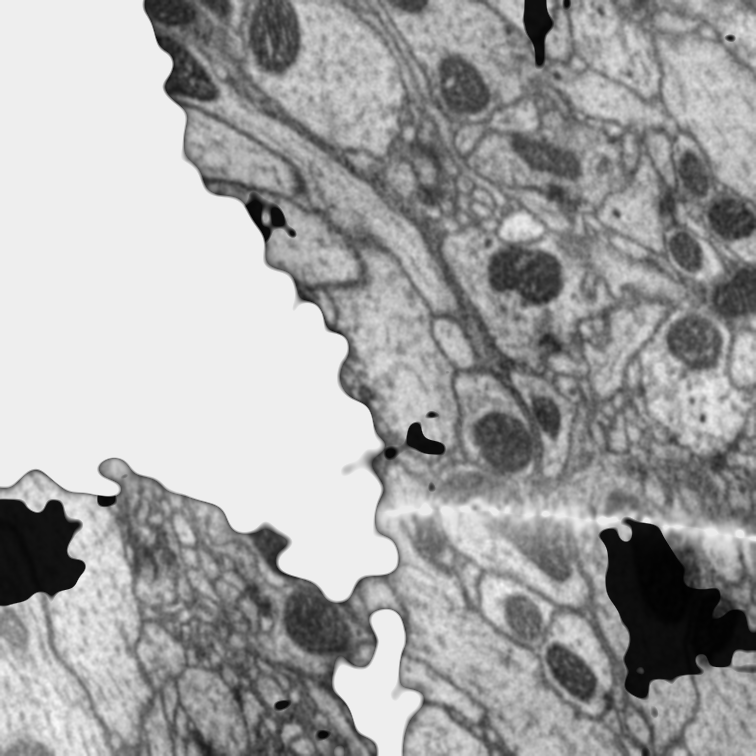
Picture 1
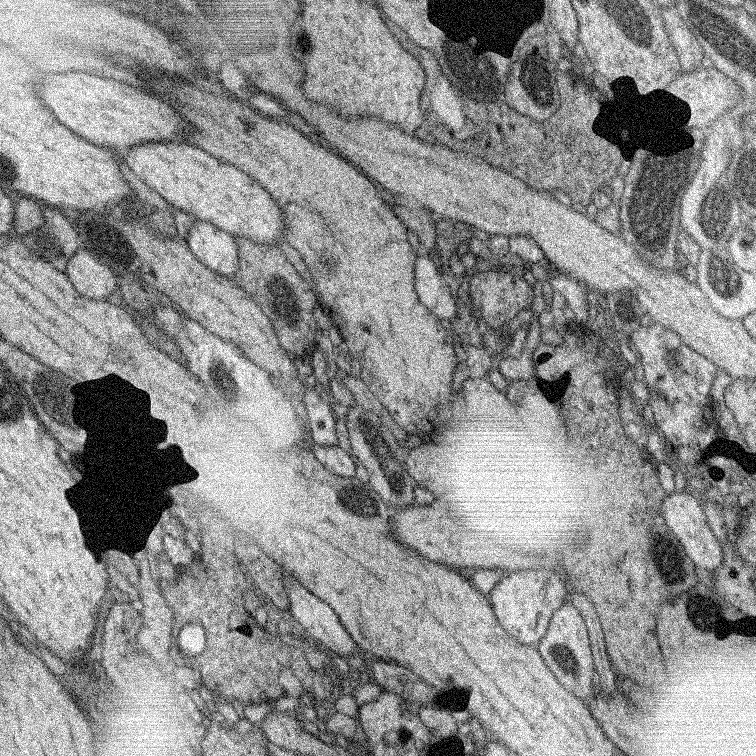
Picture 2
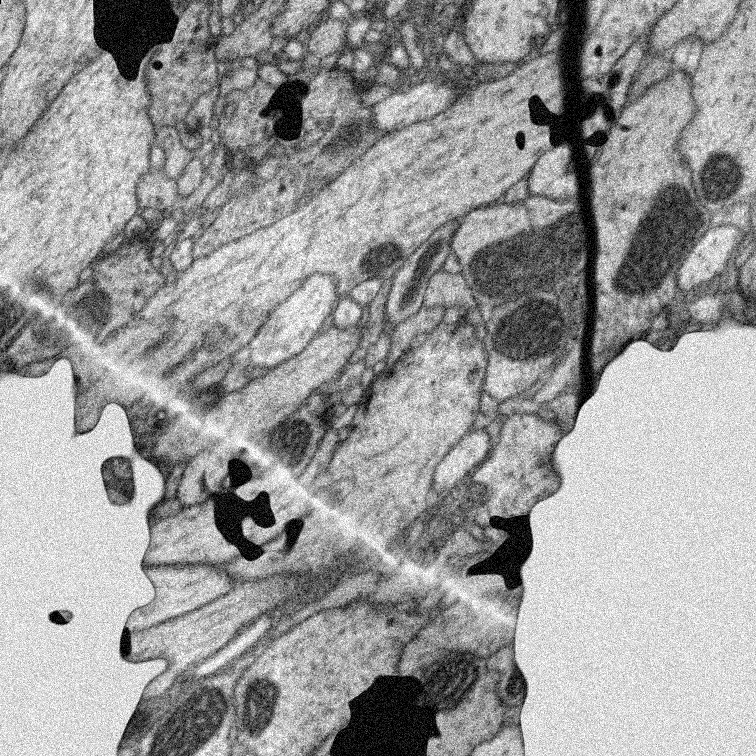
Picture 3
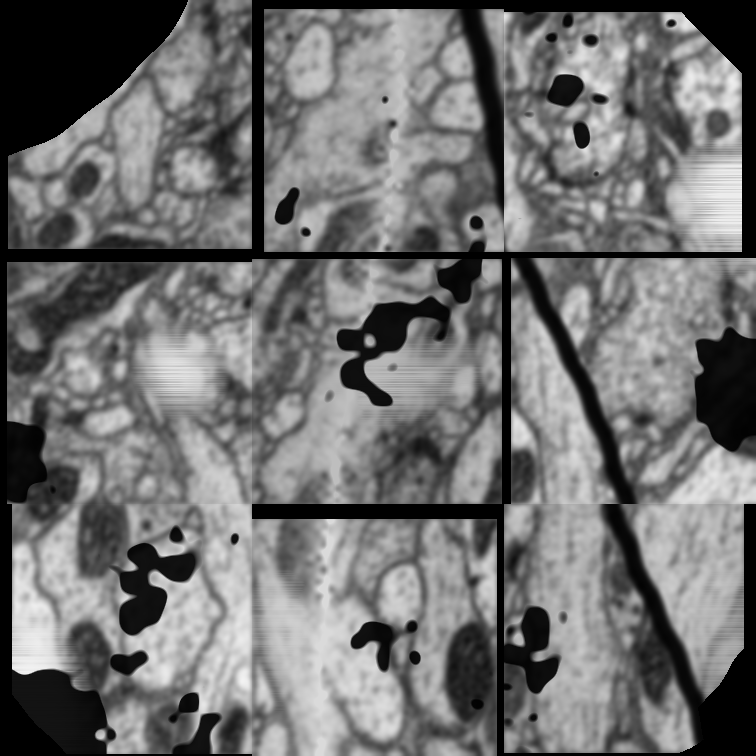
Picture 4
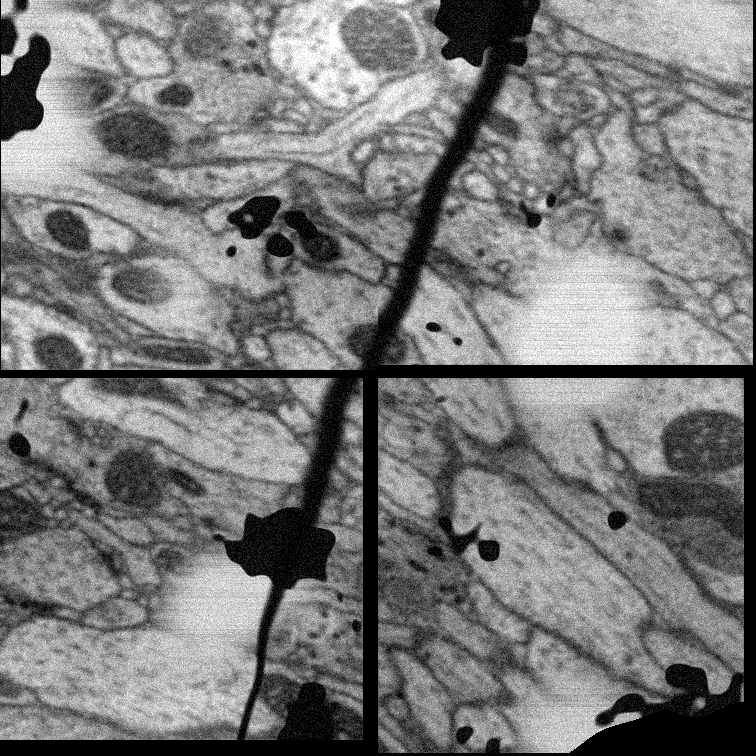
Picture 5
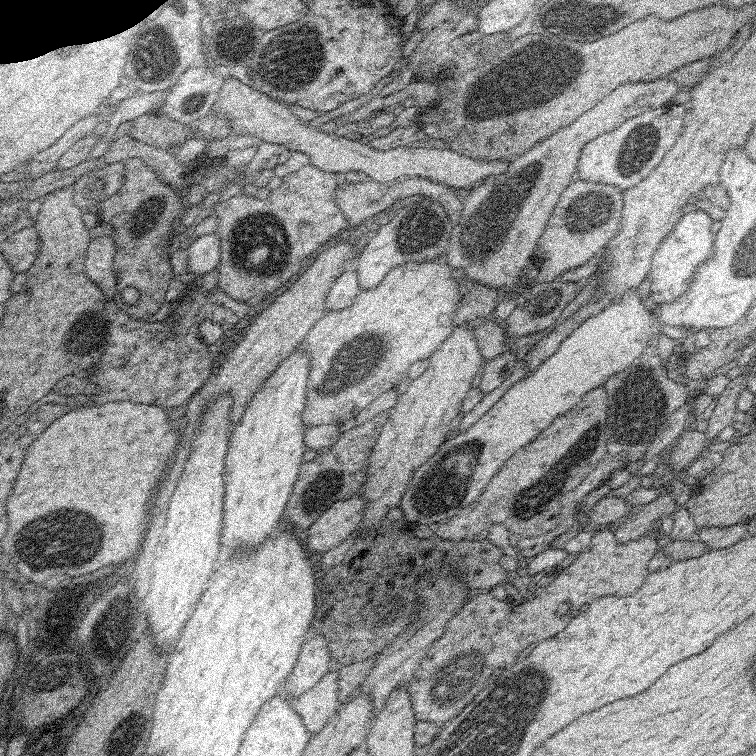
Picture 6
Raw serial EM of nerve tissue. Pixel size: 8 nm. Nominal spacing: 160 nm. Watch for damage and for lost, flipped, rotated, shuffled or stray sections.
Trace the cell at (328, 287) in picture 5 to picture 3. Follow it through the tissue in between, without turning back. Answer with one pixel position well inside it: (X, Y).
(417, 409)

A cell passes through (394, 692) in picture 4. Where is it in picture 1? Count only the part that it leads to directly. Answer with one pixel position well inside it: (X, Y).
(302, 246)

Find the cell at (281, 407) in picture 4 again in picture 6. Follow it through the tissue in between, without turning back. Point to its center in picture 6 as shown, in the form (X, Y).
(342, 294)

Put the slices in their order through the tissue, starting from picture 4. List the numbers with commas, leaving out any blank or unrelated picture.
4, 2, 3, 1, 6, 5

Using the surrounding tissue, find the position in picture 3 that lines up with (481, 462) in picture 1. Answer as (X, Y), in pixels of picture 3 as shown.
(513, 310)

